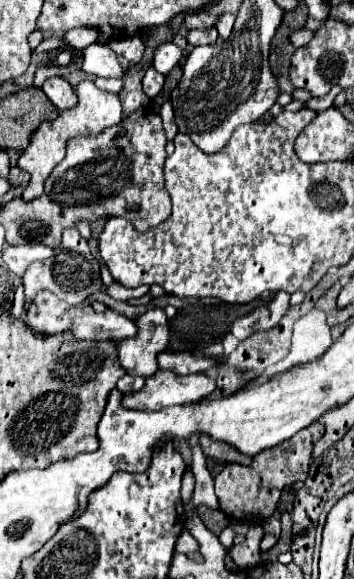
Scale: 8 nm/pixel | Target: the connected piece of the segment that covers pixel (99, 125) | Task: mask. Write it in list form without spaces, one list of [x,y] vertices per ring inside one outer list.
[[[83,79],[77,85],[77,97],[79,97],[77,107],[59,113],[59,117],[53,123],[41,123],[39,129],[33,133],[29,147],[21,153],[17,165],[31,173],[31,183],[25,187],[25,191],[21,195],[23,201],[33,201],[33,199],[37,199],[43,193],[45,179],[55,169],[55,165],[65,157],[65,149],[67,149],[67,141],[69,139],[97,135],[103,129],[107,129],[107,127],[111,127],[111,125],[115,125],[115,123],[119,123],[123,119],[123,109],[121,109],[119,95],[105,93],[105,91],[97,89],[91,79]]]

